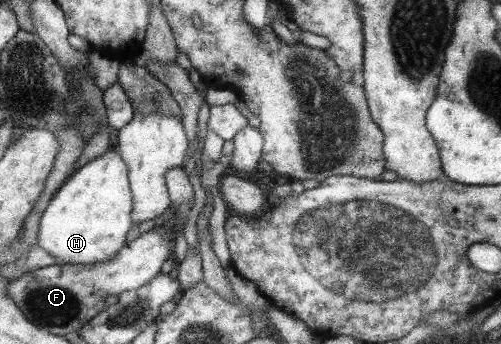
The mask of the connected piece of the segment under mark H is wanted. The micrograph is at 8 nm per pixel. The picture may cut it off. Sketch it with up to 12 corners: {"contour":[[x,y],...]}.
{"contour":[[108,148],[64,182],[40,246],[64,264],[116,257],[133,223]]}

